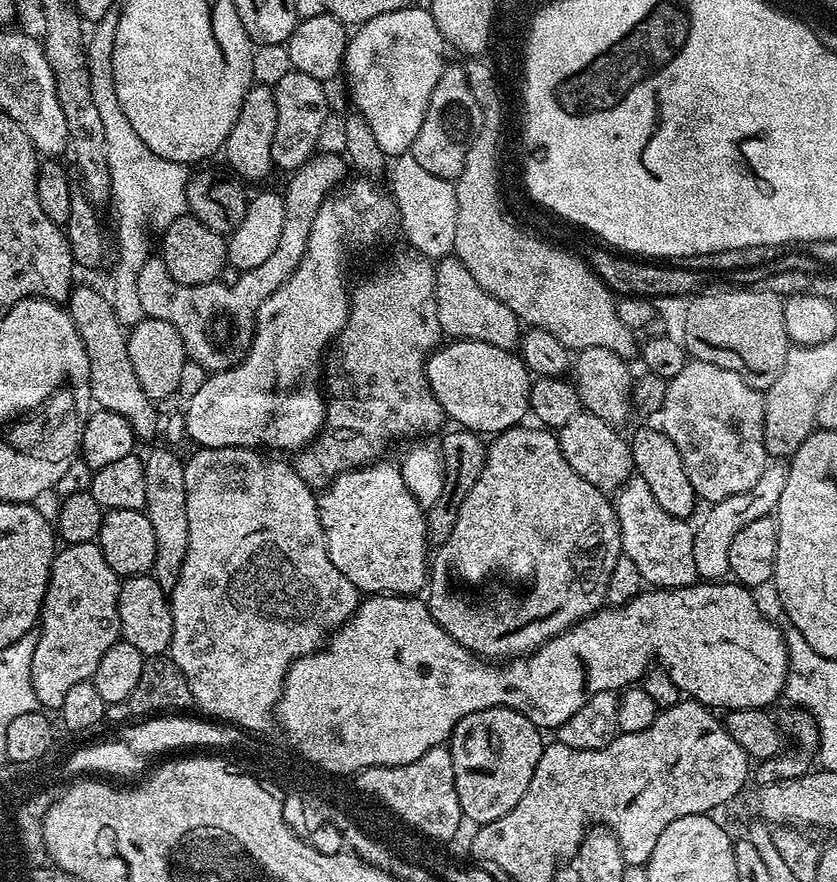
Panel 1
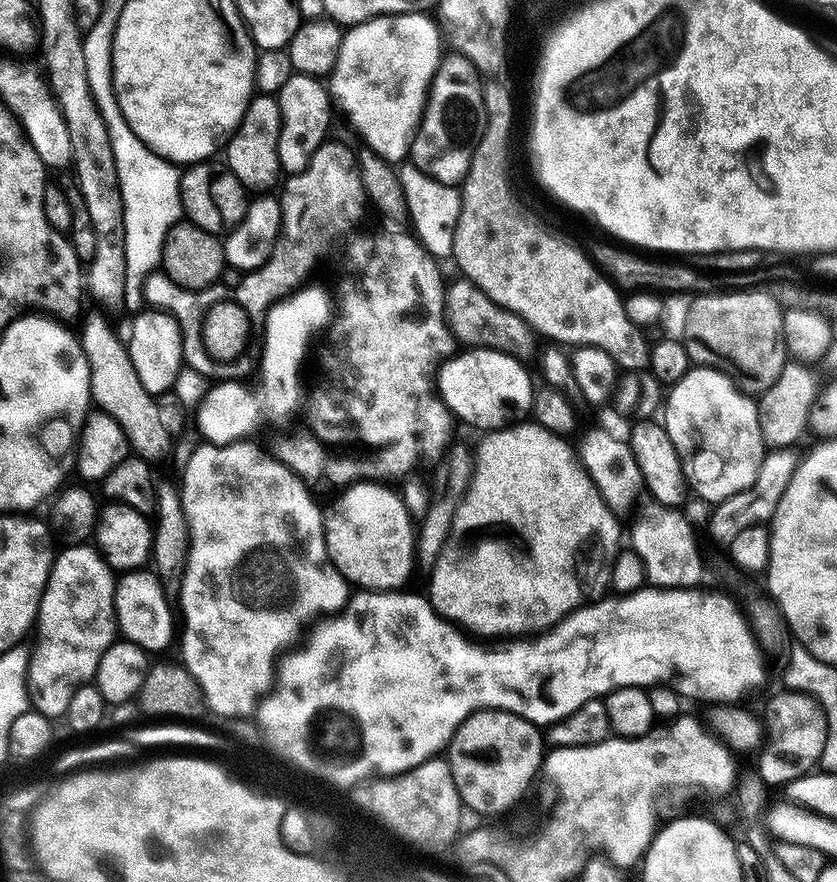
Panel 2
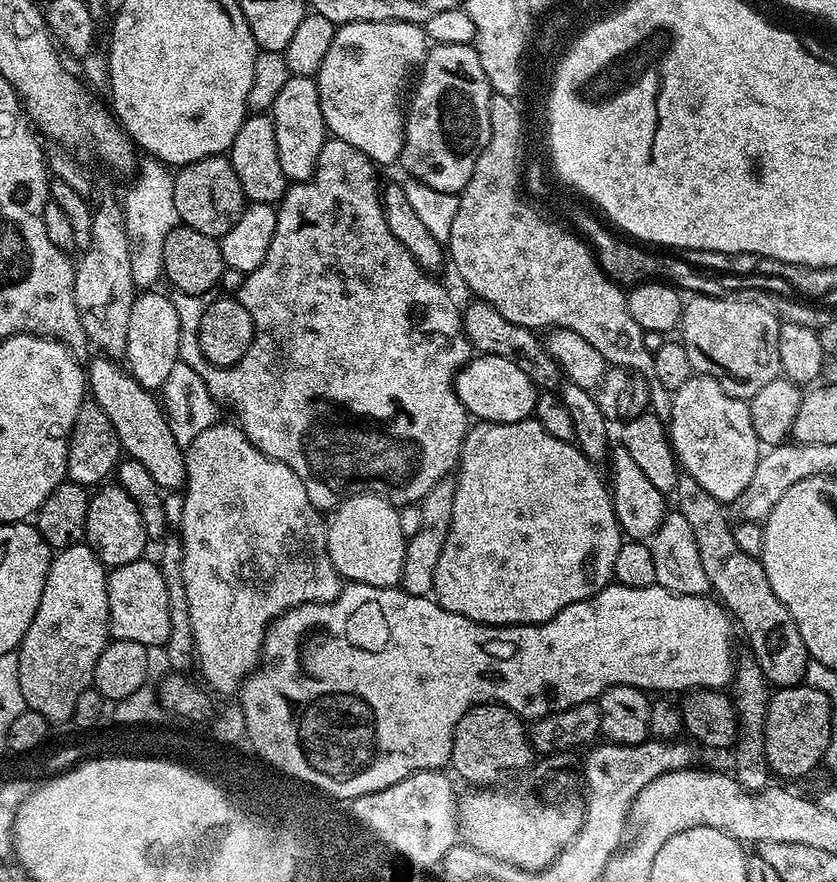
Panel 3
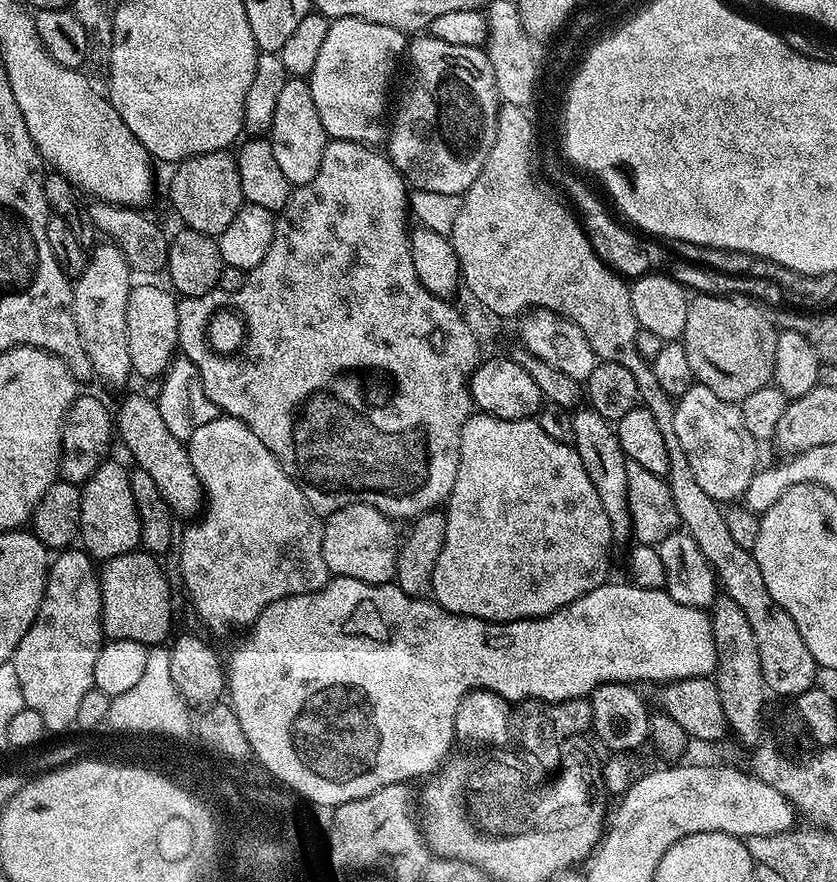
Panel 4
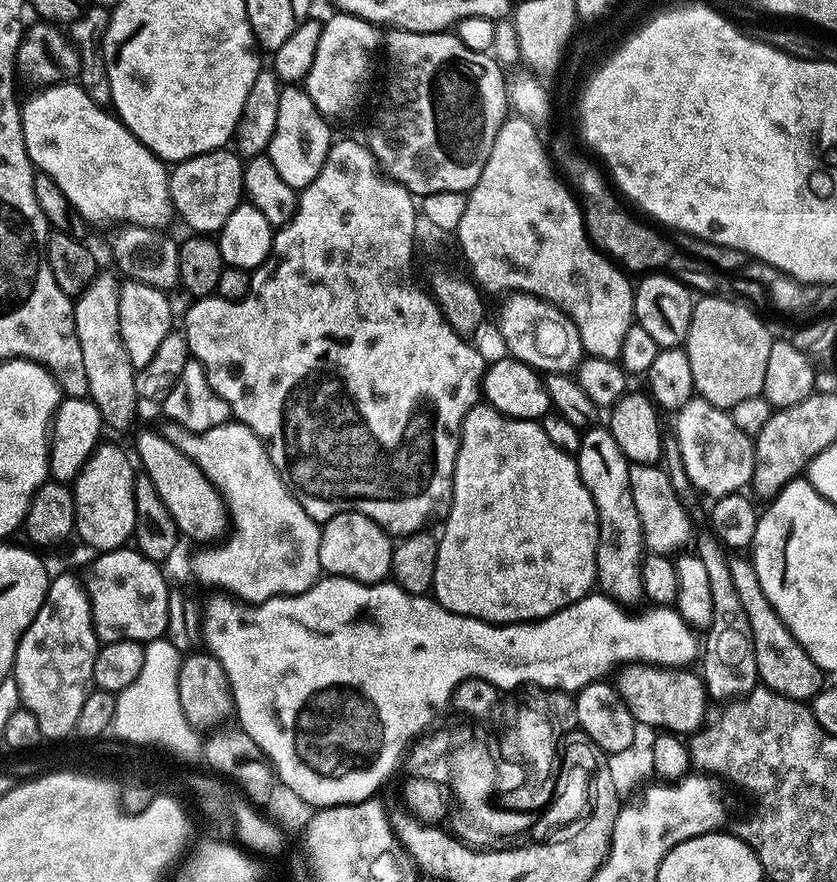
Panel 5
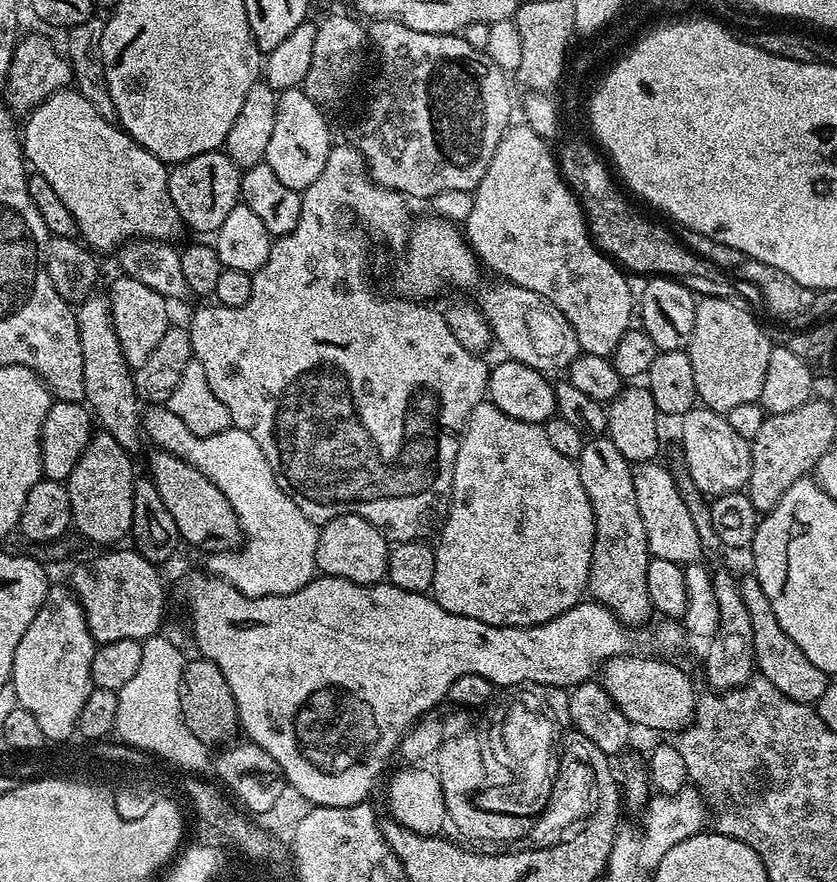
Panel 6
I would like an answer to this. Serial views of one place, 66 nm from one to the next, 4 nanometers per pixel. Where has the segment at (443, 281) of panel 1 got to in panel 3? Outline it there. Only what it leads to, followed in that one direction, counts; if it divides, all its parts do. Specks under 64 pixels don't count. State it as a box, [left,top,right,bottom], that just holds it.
[462,300,562,390]

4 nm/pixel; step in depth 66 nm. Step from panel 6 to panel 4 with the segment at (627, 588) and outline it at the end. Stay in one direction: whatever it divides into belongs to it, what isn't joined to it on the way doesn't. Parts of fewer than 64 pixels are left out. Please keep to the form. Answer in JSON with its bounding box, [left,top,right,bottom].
[572,406,632,537]

